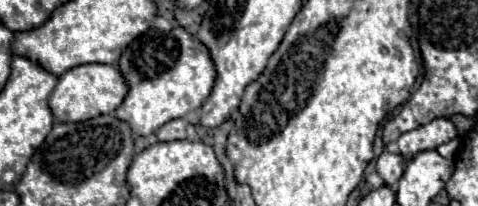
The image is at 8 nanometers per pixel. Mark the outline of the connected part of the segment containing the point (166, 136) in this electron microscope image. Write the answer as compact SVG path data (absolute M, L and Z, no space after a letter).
M176 118L166 122L158 132L158 140L160 142L170 142L170 140L182 140L186 138L186 128L188 128L188 120L186 118Z

